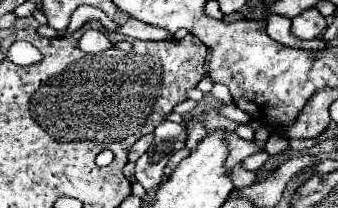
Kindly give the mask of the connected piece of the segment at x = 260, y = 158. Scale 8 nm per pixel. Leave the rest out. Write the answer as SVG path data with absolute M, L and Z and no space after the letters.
M264 150L251 155L243 161L243 166L248 171L257 171L268 160L269 154Z

